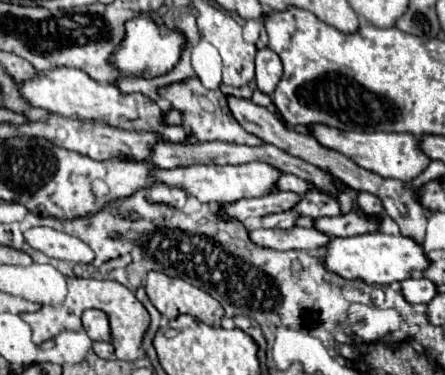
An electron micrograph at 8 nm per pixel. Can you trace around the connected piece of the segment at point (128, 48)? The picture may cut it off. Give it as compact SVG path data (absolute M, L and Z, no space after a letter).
M140 16L134 18L126 24L126 38L120 44L120 48L114 52L112 62L120 68L122 74L126 76L144 76L144 78L154 78L160 74L166 74L172 70L180 58L184 46L184 36L176 30L170 30L168 34L160 34L160 26L150 18L150 16Z

